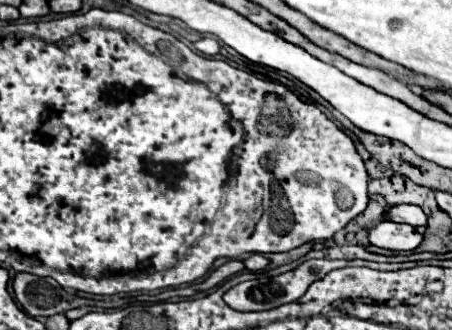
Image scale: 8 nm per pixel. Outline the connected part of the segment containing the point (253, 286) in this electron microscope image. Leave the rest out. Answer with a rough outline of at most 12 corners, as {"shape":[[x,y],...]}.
{"shape":[[307,260],[275,278],[241,282],[223,294],[239,312],[299,300],[315,280],[357,260]]}

